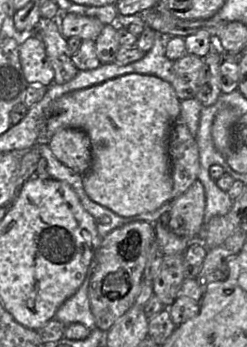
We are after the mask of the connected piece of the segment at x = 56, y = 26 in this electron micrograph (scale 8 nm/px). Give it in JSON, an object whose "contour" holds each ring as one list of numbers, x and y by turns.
{"contour":[[42,19,34,32,45,44,49,62,54,70,53,82,64,84,72,80,78,69,72,61,67,38,60,29,59,19]]}

